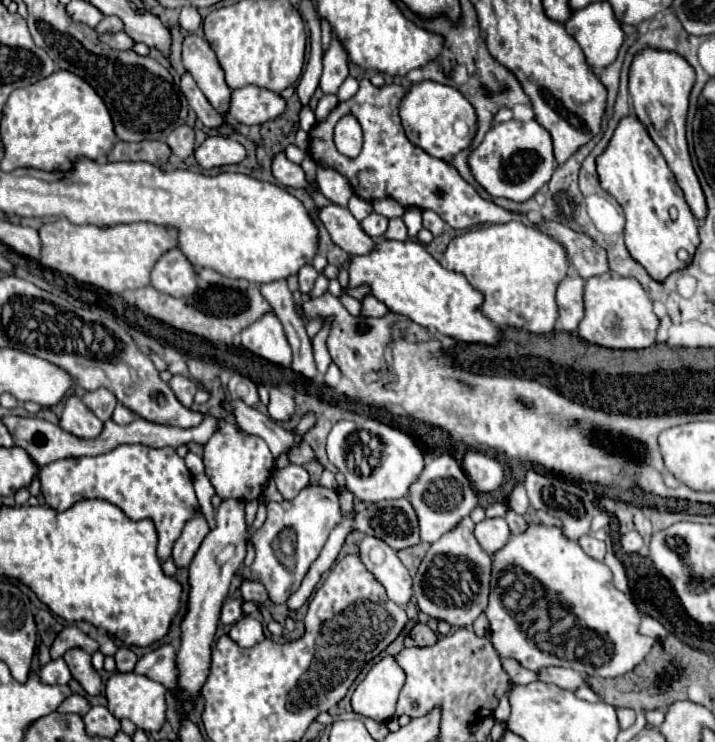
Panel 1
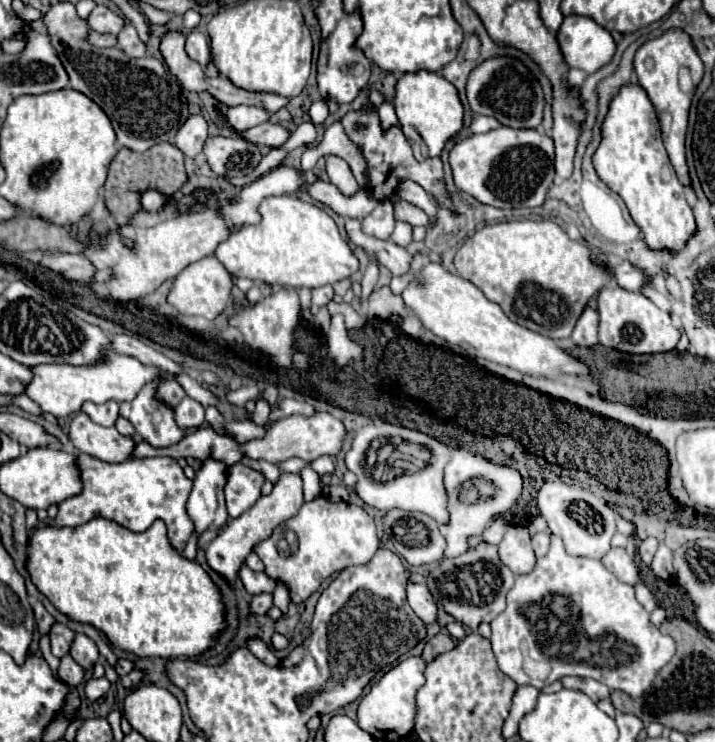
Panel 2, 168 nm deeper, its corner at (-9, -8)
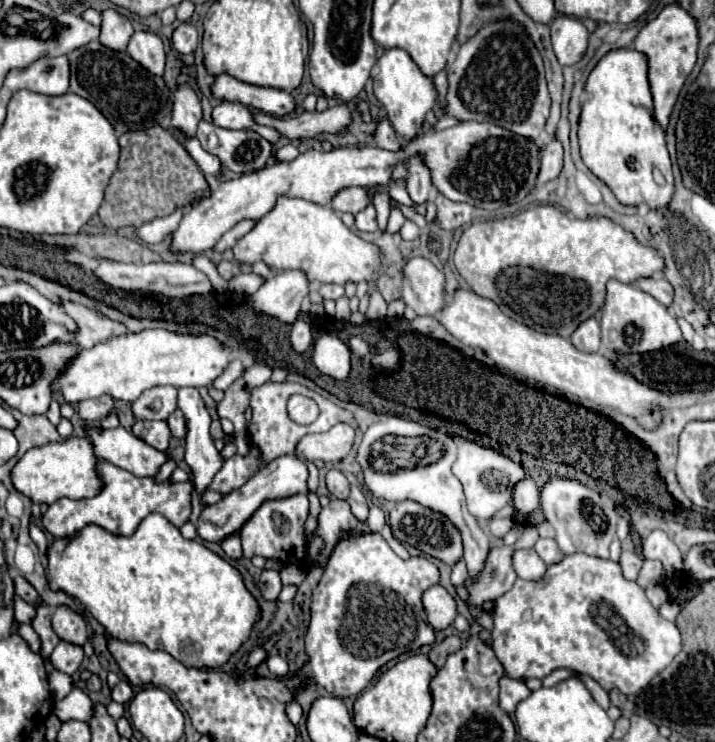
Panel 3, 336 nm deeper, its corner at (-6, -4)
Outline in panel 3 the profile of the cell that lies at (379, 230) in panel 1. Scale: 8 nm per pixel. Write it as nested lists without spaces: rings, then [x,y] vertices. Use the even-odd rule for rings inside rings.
[[[367,206],[363,212],[359,212],[355,216],[355,226],[361,232],[375,232],[377,230],[377,214],[375,214],[375,208],[373,206]]]

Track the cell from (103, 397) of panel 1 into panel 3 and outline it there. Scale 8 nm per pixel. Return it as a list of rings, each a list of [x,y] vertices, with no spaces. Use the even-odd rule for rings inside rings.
[[[99,396],[91,400],[81,400],[79,402],[79,416],[87,422],[103,420],[113,408],[113,398],[111,396]]]

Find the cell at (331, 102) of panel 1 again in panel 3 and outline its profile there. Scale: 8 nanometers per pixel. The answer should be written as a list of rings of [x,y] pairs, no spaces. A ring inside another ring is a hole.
[[[285,144],[275,152],[275,162],[291,161],[297,157],[299,150],[293,144]]]

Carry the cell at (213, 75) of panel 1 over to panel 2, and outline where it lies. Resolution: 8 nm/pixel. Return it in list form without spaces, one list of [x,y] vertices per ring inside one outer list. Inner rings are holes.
[[[192,30],[188,36],[186,36],[186,54],[196,60],[202,68],[208,66],[212,62],[210,58],[210,48],[208,48],[208,40],[204,34],[200,34],[198,30]]]

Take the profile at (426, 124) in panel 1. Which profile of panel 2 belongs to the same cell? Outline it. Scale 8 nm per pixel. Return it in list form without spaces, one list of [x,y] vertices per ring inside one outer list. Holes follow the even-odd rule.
[[[418,72],[418,74],[404,74],[404,78],[396,84],[396,98],[394,98],[398,122],[404,128],[410,124],[422,138],[424,146],[428,148],[428,156],[440,156],[446,142],[460,134],[464,126],[464,106],[460,102],[458,90],[446,78],[436,76],[434,72]]]

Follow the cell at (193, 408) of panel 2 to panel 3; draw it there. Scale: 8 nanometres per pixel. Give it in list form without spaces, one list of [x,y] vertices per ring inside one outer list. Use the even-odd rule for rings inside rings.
[[[175,410],[169,418],[167,418],[167,424],[169,424],[169,430],[171,430],[171,436],[175,438],[183,438],[185,436],[185,418],[179,410]]]

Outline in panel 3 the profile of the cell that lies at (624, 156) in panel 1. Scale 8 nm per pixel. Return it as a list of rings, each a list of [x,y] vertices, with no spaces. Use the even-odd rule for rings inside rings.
[[[633,48],[609,50],[587,76],[583,90],[587,90],[591,98],[585,100],[585,104],[581,106],[577,138],[585,166],[611,188],[621,204],[639,206],[641,202],[645,202],[649,208],[665,208],[673,196],[673,174],[665,146],[665,132],[653,116],[653,98],[649,90],[647,70],[647,56],[643,52]],[[655,170],[663,176],[663,184],[655,180]]]

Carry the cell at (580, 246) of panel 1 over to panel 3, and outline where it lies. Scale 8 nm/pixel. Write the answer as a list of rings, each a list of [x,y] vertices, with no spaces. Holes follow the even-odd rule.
[[[651,276],[651,278],[643,278],[637,282],[639,288],[647,294],[651,294],[653,298],[657,298],[661,304],[669,306],[673,302],[673,286],[663,278],[663,276]]]

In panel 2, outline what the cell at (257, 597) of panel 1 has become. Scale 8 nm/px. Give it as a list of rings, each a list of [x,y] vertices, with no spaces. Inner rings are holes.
[[[242,566],[240,570],[240,580],[244,582],[244,588],[248,594],[256,596],[258,592],[274,592],[276,582],[272,578],[268,578],[264,572],[252,572],[248,566]]]

